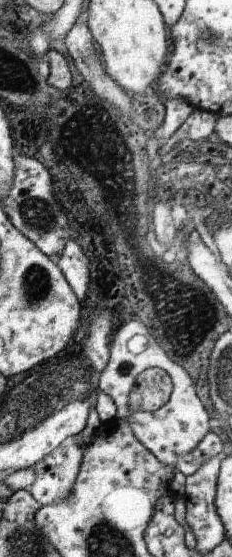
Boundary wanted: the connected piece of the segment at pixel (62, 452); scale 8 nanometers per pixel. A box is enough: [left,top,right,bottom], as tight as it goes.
[29,436,84,506]

